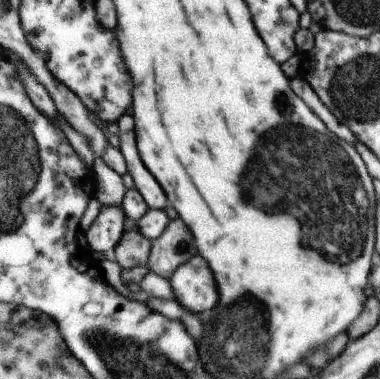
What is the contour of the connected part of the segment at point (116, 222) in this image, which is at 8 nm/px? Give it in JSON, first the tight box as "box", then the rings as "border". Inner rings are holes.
{"box":[83,206,125,254],"border":[[[102,206],[90,228],[83,233],[88,249],[103,254],[118,245],[117,240],[122,239],[121,232],[125,220],[121,210],[120,206]]]}

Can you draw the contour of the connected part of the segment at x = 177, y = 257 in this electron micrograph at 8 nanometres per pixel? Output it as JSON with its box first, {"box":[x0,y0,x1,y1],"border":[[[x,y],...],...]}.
{"box":[146,220,197,281],"border":[[[169,220],[161,235],[150,242],[149,262],[146,267],[169,281],[173,270],[197,255],[193,238],[181,220]]]}

